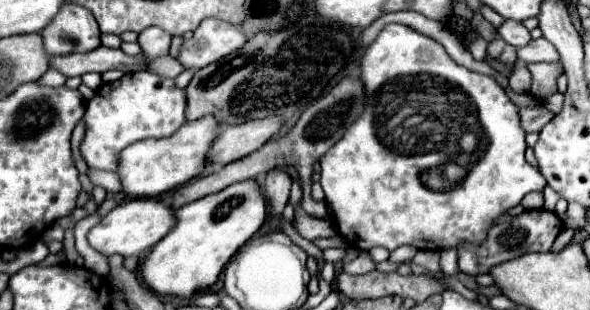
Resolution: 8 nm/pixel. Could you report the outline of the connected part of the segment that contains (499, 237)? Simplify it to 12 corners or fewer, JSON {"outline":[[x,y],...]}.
{"outline":[[545,209],[497,223],[481,245],[459,247],[467,275],[529,251],[549,251],[563,229]]}

